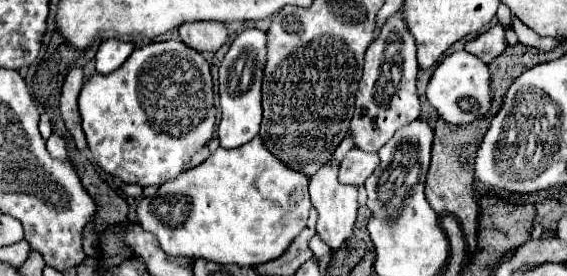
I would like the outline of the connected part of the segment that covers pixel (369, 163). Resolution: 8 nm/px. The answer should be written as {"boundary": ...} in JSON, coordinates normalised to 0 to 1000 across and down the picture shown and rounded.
{"boundary":[[[619,540],[601,583],[598,656],[612,670],[640,670],[644,649],[665,612],[668,576],[658,554],[644,554],[637,540]]]}

